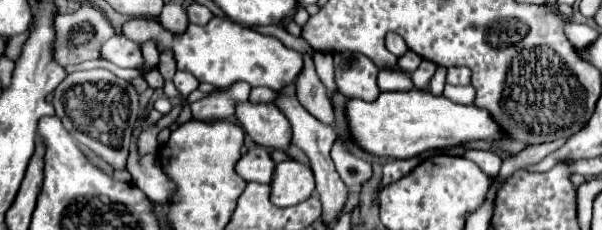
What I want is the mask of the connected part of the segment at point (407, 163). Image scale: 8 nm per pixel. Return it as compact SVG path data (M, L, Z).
M413 156L413 158L407 158L407 160L387 160L387 164L383 166L383 180L381 180L381 184L385 186L387 182L395 182L395 180L403 178L419 162L421 162L419 156Z

